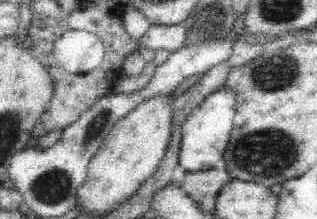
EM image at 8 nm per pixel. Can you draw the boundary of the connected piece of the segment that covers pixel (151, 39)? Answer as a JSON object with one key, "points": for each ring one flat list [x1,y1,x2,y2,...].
{"points":[[183,23,175,25,150,25,144,36,136,39,137,44,152,50,168,50,176,52,184,47,188,31]]}

